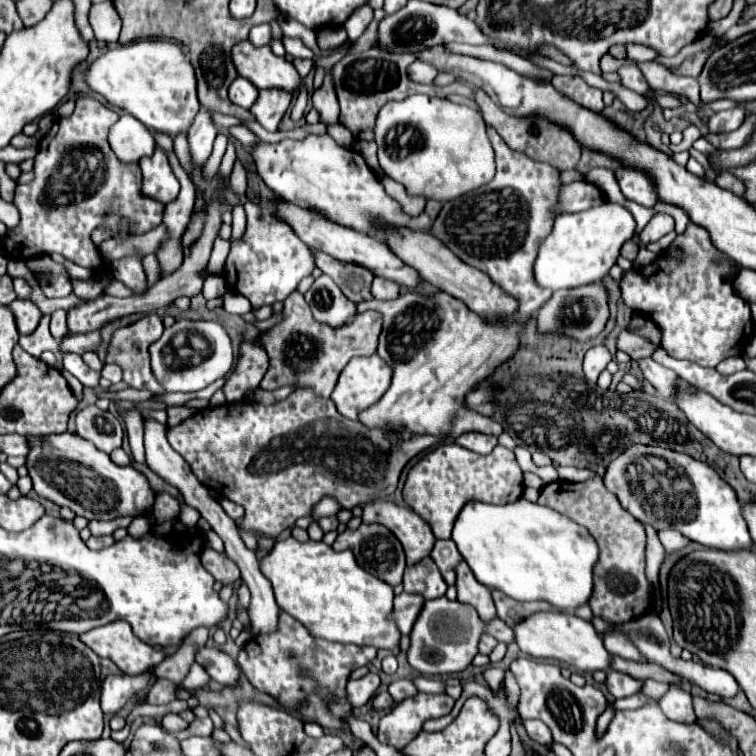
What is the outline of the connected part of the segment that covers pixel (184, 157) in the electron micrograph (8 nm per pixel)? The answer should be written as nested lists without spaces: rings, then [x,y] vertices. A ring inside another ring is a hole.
[[[180,133],[180,135],[174,139],[174,153],[176,153],[176,157],[180,159],[184,171],[186,171],[186,173],[192,173],[194,167],[192,167],[192,161],[190,161],[190,153],[188,153],[188,147],[186,147],[186,137],[184,137],[184,133]]]

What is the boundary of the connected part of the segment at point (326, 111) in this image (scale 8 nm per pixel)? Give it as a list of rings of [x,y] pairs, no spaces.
[[[326,71],[324,83],[320,89],[314,91],[312,95],[314,107],[320,111],[320,121],[324,121],[326,125],[334,125],[338,123],[338,99],[336,99],[336,91],[334,91],[334,83],[332,83],[332,73]]]

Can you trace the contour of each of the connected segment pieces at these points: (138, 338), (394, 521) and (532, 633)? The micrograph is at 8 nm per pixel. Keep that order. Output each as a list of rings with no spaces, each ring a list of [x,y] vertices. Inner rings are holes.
[[[150,313],[150,315],[142,317],[142,319],[138,319],[136,323],[118,329],[114,333],[110,345],[108,345],[106,363],[120,365],[124,369],[124,381],[130,387],[134,387],[134,389],[148,389],[148,391],[154,391],[154,393],[164,393],[162,387],[158,385],[158,381],[152,375],[152,369],[150,369],[150,353],[148,353],[150,343],[154,343],[162,335],[162,331],[164,331],[162,319],[156,313]]]
[[[374,501],[364,507],[364,523],[380,523],[388,527],[404,547],[406,565],[412,567],[420,559],[428,557],[434,547],[434,535],[430,525],[424,523],[412,509],[398,507],[392,501]]]
[[[538,611],[528,619],[522,619],[512,627],[514,641],[522,653],[538,659],[556,659],[564,661],[578,671],[598,671],[610,669],[610,653],[606,651],[600,635],[594,631],[592,623],[576,617],[574,613],[564,611]]]

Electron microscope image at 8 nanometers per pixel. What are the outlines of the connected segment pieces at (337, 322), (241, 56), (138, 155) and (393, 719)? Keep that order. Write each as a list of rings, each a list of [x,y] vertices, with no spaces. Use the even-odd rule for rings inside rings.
[[[328,275],[318,277],[304,297],[312,309],[314,319],[322,325],[342,327],[356,315],[356,305],[336,287]]]
[[[244,39],[232,47],[230,57],[238,75],[250,79],[258,89],[280,87],[296,91],[300,85],[300,75],[294,65],[284,57],[274,55],[268,45],[254,47],[250,39]]]
[[[122,115],[108,133],[108,143],[122,163],[138,163],[142,157],[154,153],[152,133],[132,115]]]
[[[418,693],[416,697],[404,699],[396,703],[392,711],[380,719],[378,739],[382,739],[382,743],[390,743],[392,747],[404,749],[406,743],[410,743],[410,739],[418,735],[424,721],[444,717],[446,713],[450,713],[452,707],[454,699],[448,697],[446,693],[442,695]]]

